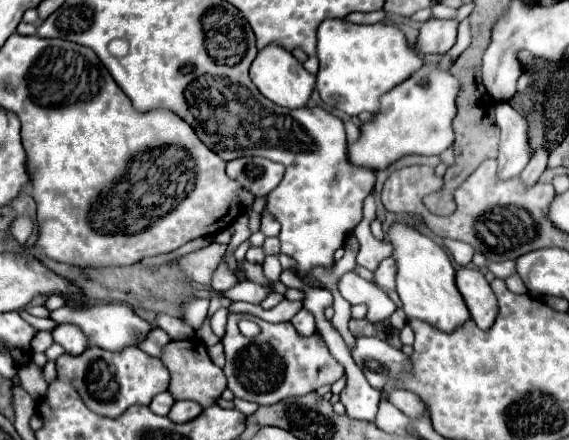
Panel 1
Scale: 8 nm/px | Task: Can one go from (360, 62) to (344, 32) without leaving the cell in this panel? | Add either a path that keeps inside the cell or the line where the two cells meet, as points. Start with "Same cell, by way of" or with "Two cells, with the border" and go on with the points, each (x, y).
Same cell, by way of (344, 49)

